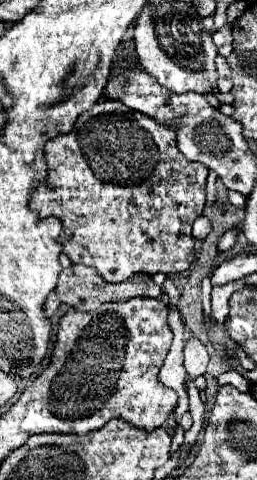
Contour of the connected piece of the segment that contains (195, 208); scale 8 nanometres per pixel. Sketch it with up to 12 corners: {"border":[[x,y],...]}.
{"border":[[99,101],[31,209],[109,283],[195,259],[203,165]]}

